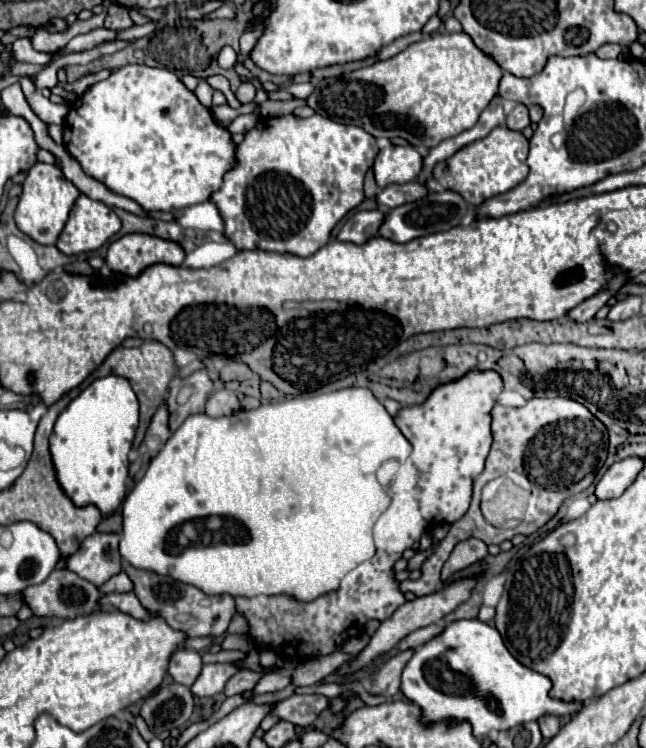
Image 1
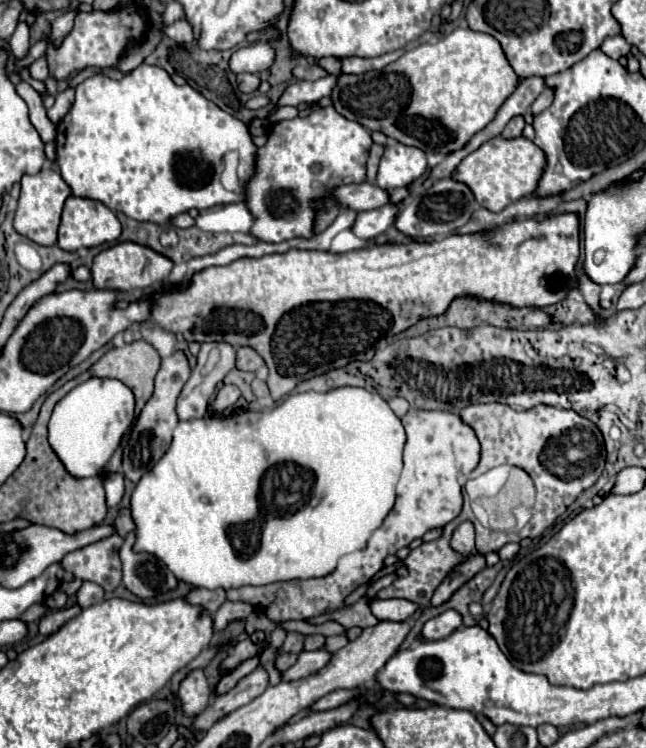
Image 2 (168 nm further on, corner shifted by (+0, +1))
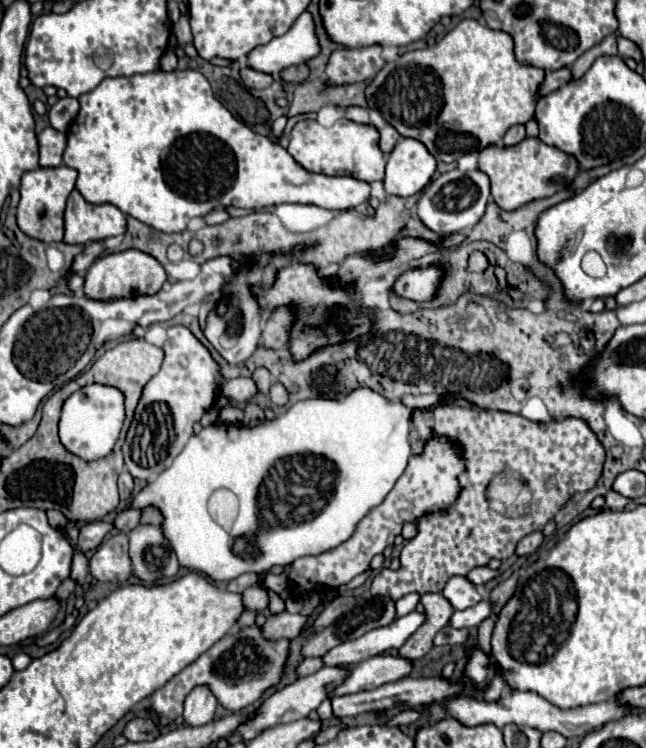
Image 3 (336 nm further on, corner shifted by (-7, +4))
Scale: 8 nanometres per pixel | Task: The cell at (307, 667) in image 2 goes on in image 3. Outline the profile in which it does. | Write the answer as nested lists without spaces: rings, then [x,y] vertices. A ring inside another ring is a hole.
[[[410,612],[408,616],[396,618],[394,624],[388,624],[384,628],[376,628],[356,640],[348,640],[344,644],[338,644],[330,652],[322,656],[326,666],[340,666],[340,664],[358,664],[370,656],[382,654],[390,648],[400,648],[408,636],[412,636],[418,626],[424,622],[424,614]]]

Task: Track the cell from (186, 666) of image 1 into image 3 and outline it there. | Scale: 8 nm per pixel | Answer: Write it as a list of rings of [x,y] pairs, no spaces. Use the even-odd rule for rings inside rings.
[[[206,684],[196,686],[184,702],[184,720],[190,726],[204,726],[214,720],[218,700]]]

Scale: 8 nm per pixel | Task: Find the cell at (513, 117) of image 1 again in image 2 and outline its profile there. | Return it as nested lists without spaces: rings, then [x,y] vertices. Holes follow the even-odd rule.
[[[513,117],[513,119],[511,119],[511,121],[505,125],[505,129],[503,129],[501,137],[505,137],[505,139],[521,137],[521,131],[523,131],[523,127],[525,127],[525,121],[523,121],[523,117]]]

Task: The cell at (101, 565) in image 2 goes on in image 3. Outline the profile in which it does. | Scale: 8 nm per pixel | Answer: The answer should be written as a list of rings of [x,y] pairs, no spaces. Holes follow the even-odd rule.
[[[114,534],[104,540],[100,548],[90,558],[90,574],[98,582],[118,582],[124,584],[132,574],[130,558],[128,558],[128,536]]]

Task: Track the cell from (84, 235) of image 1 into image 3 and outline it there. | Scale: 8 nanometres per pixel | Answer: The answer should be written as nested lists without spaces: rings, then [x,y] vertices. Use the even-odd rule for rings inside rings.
[[[78,190],[68,196],[64,222],[66,244],[96,242],[126,232],[126,216],[114,204],[90,204]]]

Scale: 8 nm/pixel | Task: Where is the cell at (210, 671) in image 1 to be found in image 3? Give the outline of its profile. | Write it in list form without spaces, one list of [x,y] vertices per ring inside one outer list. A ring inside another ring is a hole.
[[[290,612],[268,616],[266,624],[262,626],[262,636],[266,640],[280,640],[280,638],[292,640],[292,638],[296,638],[300,634],[300,630],[304,628],[306,622],[308,622],[306,616],[290,614]]]

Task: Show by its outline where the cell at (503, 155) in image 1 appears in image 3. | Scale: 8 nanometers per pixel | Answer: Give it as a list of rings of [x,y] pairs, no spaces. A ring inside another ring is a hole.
[[[524,138],[514,146],[488,146],[480,152],[478,170],[488,174],[494,202],[502,210],[516,210],[532,200],[554,196],[564,190],[580,172],[578,162],[566,152],[544,144],[538,138]]]

